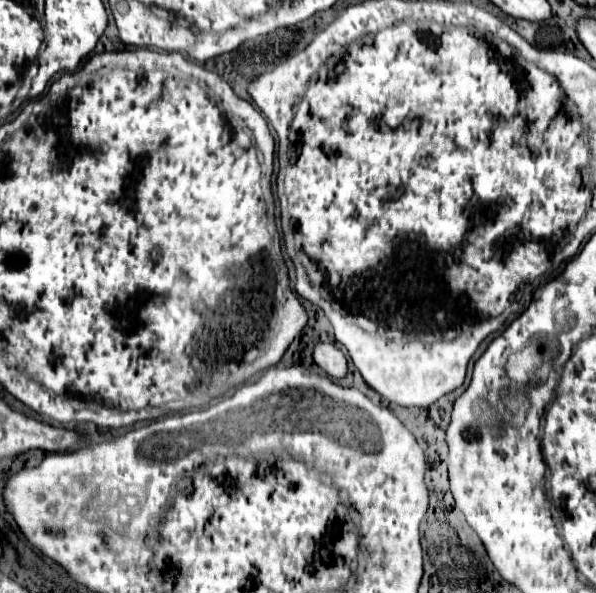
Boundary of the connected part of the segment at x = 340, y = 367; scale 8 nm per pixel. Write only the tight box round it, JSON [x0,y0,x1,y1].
[313,343,347,381]

